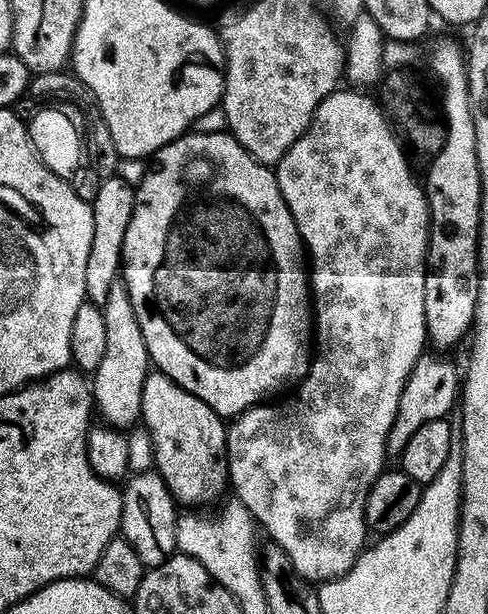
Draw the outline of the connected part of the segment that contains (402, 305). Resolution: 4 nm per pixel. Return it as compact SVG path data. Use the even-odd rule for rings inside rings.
M337 88L333 93L318 108L315 113L311 115L311 122L307 126L307 130L304 134L299 137L298 140L291 147L287 149L287 155L277 163L277 169L274 171L275 178L279 181L279 187L281 188L281 196L285 200L285 204L289 208L289 212L293 216L293 220L297 224L299 229L299 237L303 239L303 244L306 253L309 255L309 290L313 295L313 350L314 354L311 360L311 367L308 368L306 376L301 379L301 381L294 387L295 390L292 392L288 398L280 397L278 400L268 401L266 404L260 404L257 406L250 406L248 410L243 411L242 414L238 415L227 426L227 473L229 475L229 486L233 491L235 489L234 497L241 504L245 504L245 508L250 512L252 518L255 519L256 523L260 527L263 526L267 529L267 538L270 541L275 542L281 548L285 548L285 552L289 556L289 560L293 560L293 568L297 568L297 572L301 577L307 579L308 582L312 584L322 584L331 581L333 578L342 578L345 572L349 572L349 568L353 568L353 564L359 559L359 555L363 553L365 549L365 543L367 534L369 535L369 527L367 521L365 520L365 500L367 499L367 493L371 491L371 485L375 483L376 478L383 473L385 469L385 463L383 463L383 458L388 455L387 453L387 433L389 428L393 424L395 419L395 413L397 412L397 404L401 400L401 392L405 388L407 383L407 378L411 374L411 369L417 364L417 360L422 358L425 353L425 347L428 345L429 339L427 337L427 321L425 320L425 276L427 275L427 236L429 233L429 207L427 205L427 196L424 187L415 179L415 174L411 171L412 163L409 161L408 151L405 149L404 143L400 141L397 137L396 131L393 129L390 122L387 121L387 115L383 112L383 107L379 105L378 101L374 97L371 98L370 93L360 92L355 88ZM335 452L335 464L339 467L339 476L337 478L339 485L335 488L335 495L332 496L331 501L323 500L320 502L317 499L317 494L315 491L311 490L305 494L305 484L313 484L317 480L317 468L319 466L318 458L323 455L331 456Z

